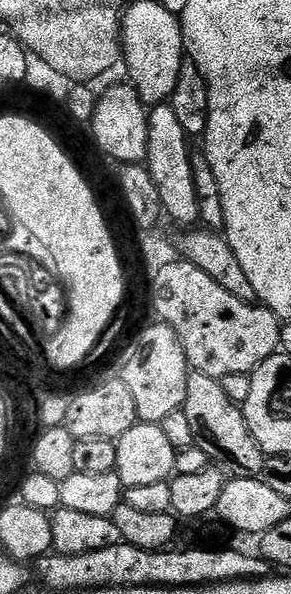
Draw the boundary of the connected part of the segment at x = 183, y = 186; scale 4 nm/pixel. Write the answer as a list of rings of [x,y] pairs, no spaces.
[[[154,105],[149,108],[148,114],[150,116],[148,121],[148,153],[144,160],[144,166],[149,171],[152,181],[156,181],[156,193],[160,193],[162,210],[167,216],[171,215],[178,223],[197,224],[199,222],[198,198],[196,197],[196,181],[192,169],[191,140],[186,134],[184,125],[180,125],[180,121],[176,118],[176,109],[172,109],[169,105]]]

